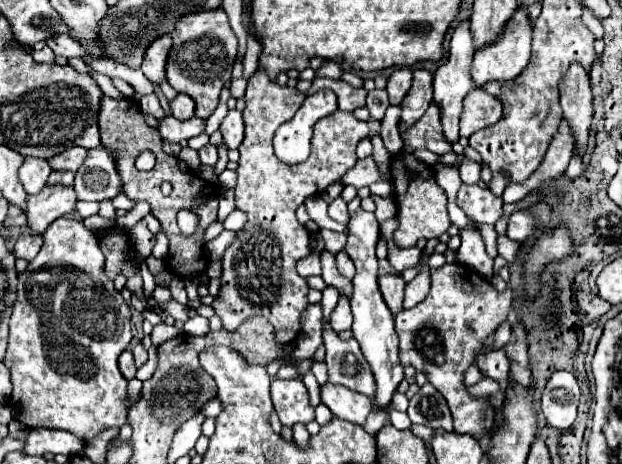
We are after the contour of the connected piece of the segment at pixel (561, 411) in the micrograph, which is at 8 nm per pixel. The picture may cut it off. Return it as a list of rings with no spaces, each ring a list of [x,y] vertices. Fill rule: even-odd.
[[[555,371],[541,397],[541,409],[551,427],[569,429],[577,417],[579,405],[579,385],[573,373]]]

